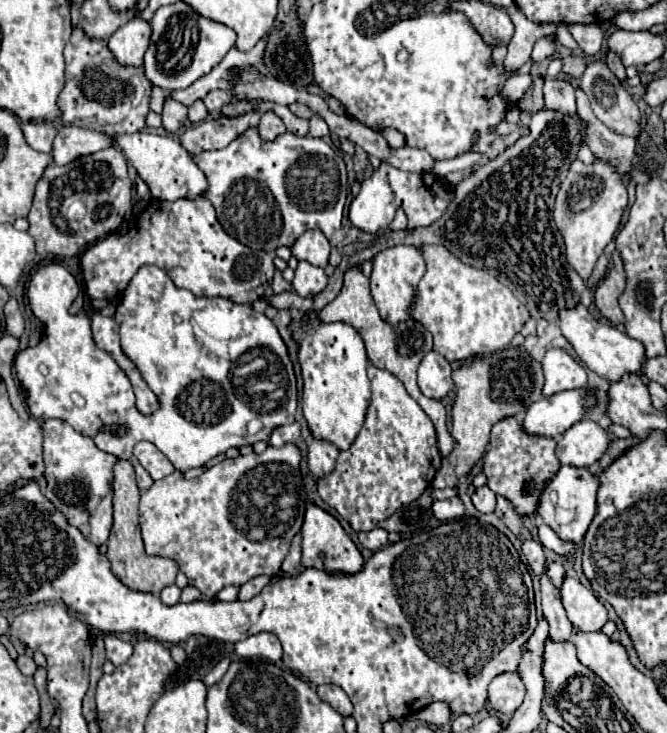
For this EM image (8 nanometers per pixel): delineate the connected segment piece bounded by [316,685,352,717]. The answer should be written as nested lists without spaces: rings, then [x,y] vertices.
[[[318,685],[316,693],[322,701],[328,701],[342,717],[348,717],[352,713],[350,697],[338,685]]]

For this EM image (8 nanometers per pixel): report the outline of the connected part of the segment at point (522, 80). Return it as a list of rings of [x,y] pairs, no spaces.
[[[531,74],[511,76],[504,85],[502,94],[508,100],[509,104],[518,106],[523,98],[526,90],[532,83],[533,76]]]

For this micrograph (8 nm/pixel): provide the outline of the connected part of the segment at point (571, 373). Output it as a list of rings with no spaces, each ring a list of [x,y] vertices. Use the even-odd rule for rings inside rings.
[[[548,349],[542,359],[544,369],[544,389],[542,395],[550,397],[560,391],[568,389],[582,389],[586,387],[586,371],[580,363],[576,363],[566,351],[562,349]]]

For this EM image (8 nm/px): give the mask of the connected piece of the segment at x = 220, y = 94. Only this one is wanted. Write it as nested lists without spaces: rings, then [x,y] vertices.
[[[212,91],[212,93],[208,93],[208,95],[204,97],[204,103],[206,103],[208,111],[220,111],[222,105],[232,103],[232,101],[234,101],[234,99],[232,99],[232,95],[230,95],[228,91]]]

